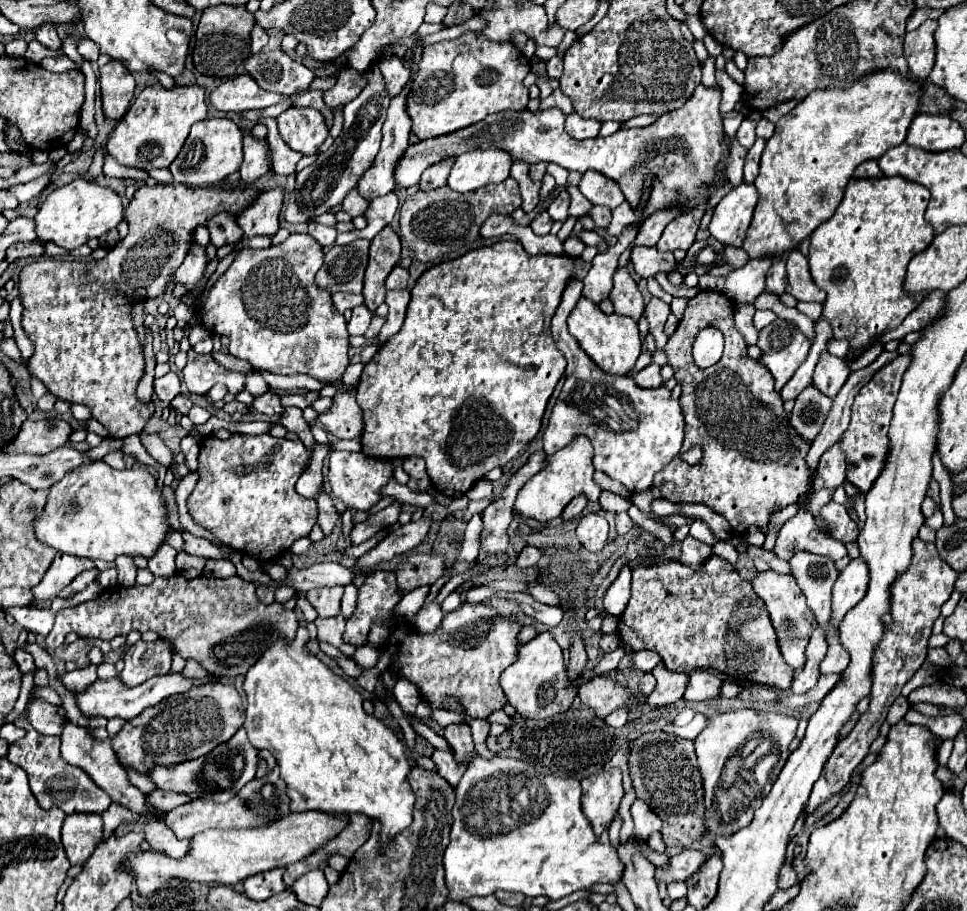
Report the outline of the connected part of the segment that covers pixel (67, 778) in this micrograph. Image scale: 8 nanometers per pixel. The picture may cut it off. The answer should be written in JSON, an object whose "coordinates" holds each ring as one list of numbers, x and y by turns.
{"coordinates":[[26,711,20,717,16,717,14,725,24,729,26,735,10,745,6,759,26,771,28,781,30,781,30,789,32,789,32,793,38,799,38,805,42,809,58,807,66,815,70,815,70,813,102,813,102,811,108,809,108,805,112,803,110,795,106,791,102,791,86,775,86,771,62,761,62,757,60,757,60,739,58,737,46,737,46,735,38,733,30,725,30,721,26,719]]}

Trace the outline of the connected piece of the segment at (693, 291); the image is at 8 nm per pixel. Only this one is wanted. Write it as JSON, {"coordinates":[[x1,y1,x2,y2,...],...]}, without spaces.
{"coordinates":[[658,273,655,278,657,279,661,287,673,297,685,297,691,299,699,293,697,288,687,288,685,284,683,284,683,281,682,284,678,286,672,286,672,284,668,284,668,279,663,279,663,273]]}

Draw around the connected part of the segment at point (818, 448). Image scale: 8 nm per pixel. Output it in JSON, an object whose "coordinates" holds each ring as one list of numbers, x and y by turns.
{"coordinates":[[882,351,880,357,874,363,870,363,864,369,858,369,858,371,850,373,848,381,844,383,844,387,840,389,840,393,834,397,832,409,830,409,826,421,824,421,822,431,812,441,812,447,810,447,810,453,808,453,808,465,810,465,812,471,816,471,818,459,822,457,822,453,828,447,832,447,834,443,838,443,840,437,842,437,842,433,848,429,850,407,852,407,852,401,858,395,858,391,874,377,874,373,878,373,886,363,890,363,896,357,898,357,898,351]]}

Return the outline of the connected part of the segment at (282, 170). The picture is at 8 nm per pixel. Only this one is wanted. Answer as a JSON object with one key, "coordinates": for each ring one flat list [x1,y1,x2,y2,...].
{"coordinates":[[260,118,257,122,258,124,263,124,268,128,268,143,270,143,270,149,272,149,272,171,278,173,278,175,290,175,294,173,294,167,296,163,300,161,300,153,296,153,294,149,286,147,286,143,282,141,282,137,278,135,278,127,276,119,274,118]]}

